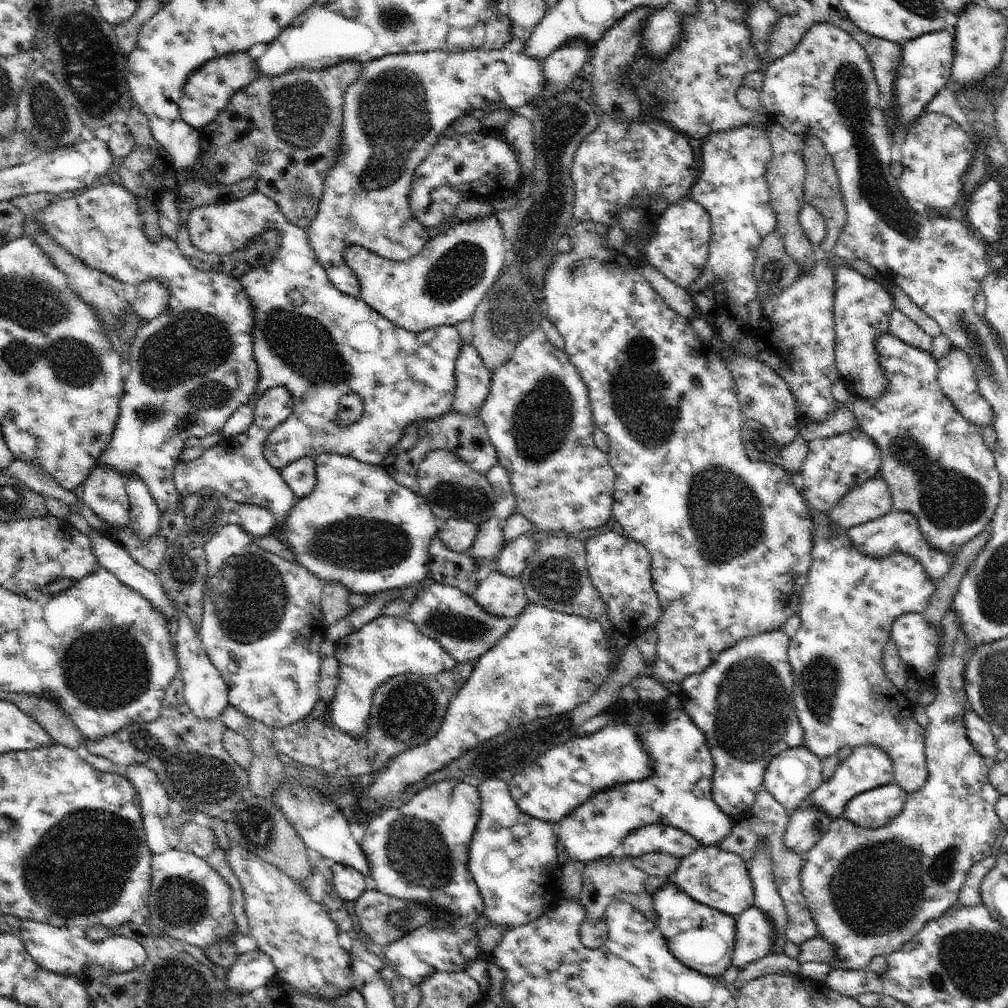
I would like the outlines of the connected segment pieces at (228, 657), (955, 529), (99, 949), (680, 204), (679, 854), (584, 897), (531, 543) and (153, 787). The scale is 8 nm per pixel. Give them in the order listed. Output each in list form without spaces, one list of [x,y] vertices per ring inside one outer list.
[[[235,520],[221,528],[203,547],[208,574],[199,632],[212,664],[226,680],[229,704],[244,716],[274,730],[306,718],[319,700],[320,647],[327,629],[322,614],[325,582],[300,564],[262,549]]]
[[[882,332],[876,340],[876,352],[880,366],[886,372],[886,392],[876,400],[864,400],[854,395],[848,405],[859,429],[880,448],[882,466],[879,477],[888,484],[893,509],[916,518],[918,528],[932,550],[956,556],[966,542],[987,530],[995,514],[1001,482],[993,451],[982,441],[980,426],[968,422],[956,410],[956,404],[944,396],[937,380],[937,360],[929,352],[906,344],[892,332]]]
[[[20,919],[19,937],[24,948],[34,958],[36,964],[40,965],[40,968],[56,972],[56,974],[64,974],[64,976],[80,978],[84,964],[96,964],[114,974],[130,972],[130,970],[142,966],[147,957],[146,949],[134,939],[112,935],[100,942],[92,942],[86,937],[73,936],[68,931],[68,927],[55,927],[35,920]]]
[[[690,198],[678,200],[662,213],[651,235],[650,242],[644,246],[644,262],[660,270],[668,280],[681,288],[686,289],[694,284],[702,274],[709,256],[712,236],[710,214]]]
[[[651,824],[630,832],[618,849],[629,858],[663,852],[681,859],[694,854],[698,848],[702,844],[694,836],[668,825]]]
[[[606,857],[597,861],[589,861],[588,866],[586,866],[586,870],[582,872],[583,878],[583,886],[582,892],[578,899],[578,903],[580,903],[584,910],[584,917],[582,924],[580,925],[580,940],[582,944],[590,949],[595,949],[599,947],[606,939],[608,929],[604,926],[605,922],[605,912],[607,906],[614,900],[614,896],[618,894],[618,892],[630,892],[630,894],[642,894],[645,892],[644,890],[644,882],[646,882],[646,878],[648,875],[642,870],[638,870],[632,861],[629,858],[622,858],[622,860],[618,860],[618,858],[614,858],[614,860],[610,860],[610,857]]]
[[[528,535],[519,536],[512,542],[504,542],[499,552],[497,570],[508,578],[516,578],[528,566],[528,561],[536,552],[538,541],[532,540]]]
[[[130,764],[122,769],[122,775],[140,796],[141,813],[165,820],[170,810],[168,795],[156,772],[144,764]]]

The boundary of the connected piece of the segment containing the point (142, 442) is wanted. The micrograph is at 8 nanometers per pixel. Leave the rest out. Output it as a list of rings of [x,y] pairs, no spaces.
[[[97,184],[92,186],[90,189],[85,189],[83,192],[78,192],[72,196],[72,198],[61,199],[50,206],[46,206],[44,210],[40,210],[36,214],[36,222],[40,222],[38,228],[46,230],[46,234],[50,238],[54,238],[56,244],[60,244],[62,248],[66,248],[70,254],[80,258],[86,266],[92,268],[92,270],[97,270],[102,272],[102,274],[107,274],[110,278],[115,278],[120,282],[140,284],[146,282],[146,280],[152,280],[156,278],[158,282],[162,282],[168,292],[170,292],[170,304],[168,305],[168,310],[165,310],[160,316],[157,316],[152,321],[147,321],[144,323],[142,328],[138,330],[134,342],[131,344],[129,350],[130,360],[127,364],[126,369],[126,380],[125,389],[122,402],[120,403],[119,418],[112,434],[112,440],[110,444],[106,446],[106,450],[102,453],[102,456],[98,458],[97,464],[102,464],[102,466],[110,466],[114,468],[116,472],[120,472],[124,478],[126,478],[126,473],[130,476],[136,476],[136,478],[142,478],[142,484],[148,486],[150,494],[152,494],[152,500],[156,502],[158,510],[160,512],[166,512],[166,510],[178,510],[180,505],[182,505],[181,493],[178,492],[176,486],[174,486],[173,470],[176,464],[180,461],[180,452],[184,448],[184,440],[190,438],[191,436],[196,436],[201,439],[208,436],[208,434],[214,434],[218,430],[223,430],[224,423],[240,408],[248,402],[248,399],[252,394],[256,385],[258,384],[258,378],[260,378],[260,370],[258,364],[254,358],[254,306],[248,298],[243,286],[240,284],[239,279],[232,278],[224,273],[217,273],[214,271],[203,271],[195,266],[182,254],[180,248],[176,244],[175,240],[170,240],[168,236],[161,236],[160,240],[156,244],[150,244],[146,232],[144,232],[144,222],[142,222],[142,216],[138,212],[138,198],[134,194],[130,194],[126,188],[123,186],[118,186],[115,184],[102,185]]]

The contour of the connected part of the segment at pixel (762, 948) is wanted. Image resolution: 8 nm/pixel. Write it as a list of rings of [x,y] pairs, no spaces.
[[[752,905],[744,910],[736,920],[736,942],[734,942],[734,954],[732,954],[731,965],[743,970],[747,964],[750,964],[770,953],[774,946],[774,924],[768,922],[768,916]]]

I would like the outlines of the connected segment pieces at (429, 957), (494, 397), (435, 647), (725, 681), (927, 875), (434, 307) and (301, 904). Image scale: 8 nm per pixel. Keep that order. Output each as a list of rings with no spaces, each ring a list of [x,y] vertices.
[[[442,780],[420,790],[406,804],[382,810],[368,823],[360,844],[376,891],[438,906],[451,915],[451,923],[414,930],[384,949],[384,959],[416,986],[434,972],[465,972],[472,960],[489,957],[480,950],[475,931],[475,921],[485,906],[468,866],[470,843],[480,814],[477,787],[458,780]]]
[[[538,328],[529,334],[512,352],[512,358],[491,372],[492,384],[478,417],[484,422],[490,442],[494,445],[498,464],[508,471],[516,496],[515,512],[526,516],[536,531],[554,534],[576,534],[604,526],[612,514],[616,475],[607,453],[600,450],[593,438],[596,432],[588,388],[580,372],[567,354],[558,350]]]
[[[384,614],[337,642],[336,658],[339,664],[338,686],[328,711],[333,724],[352,738],[366,736],[374,692],[386,680],[404,673],[440,674],[459,664],[439,642],[426,638],[412,622]]]
[[[781,630],[742,638],[702,674],[689,676],[680,684],[683,708],[704,732],[713,758],[712,800],[730,818],[752,808],[772,758],[804,742],[788,660],[790,639]]]
[[[952,605],[942,618],[941,625],[935,675],[937,695],[936,700],[925,708],[930,721],[925,729],[928,780],[920,790],[908,794],[902,814],[896,816],[888,826],[874,830],[862,828],[840,816],[833,819],[828,832],[806,854],[800,871],[802,894],[808,910],[812,912],[820,938],[832,944],[832,950],[836,948],[840,962],[832,966],[826,962],[806,962],[800,965],[801,976],[825,982],[833,969],[863,969],[874,956],[887,957],[904,946],[928,922],[940,918],[956,904],[966,873],[978,861],[991,855],[992,844],[1004,827],[995,811],[1001,794],[992,786],[988,764],[968,740],[964,726],[964,714],[970,708],[962,676],[971,644],[966,632],[962,632],[962,620]]]
[[[490,214],[472,222],[451,224],[448,230],[440,232],[435,238],[429,238],[424,248],[408,260],[390,261],[360,245],[352,245],[346,249],[345,261],[358,275],[361,284],[360,299],[396,326],[421,333],[440,325],[456,325],[471,318],[480,300],[492,288],[500,270],[504,268],[503,234],[498,218],[495,214]]]
[[[229,840],[225,857],[232,874],[242,884],[250,934],[257,941],[258,949],[270,956],[278,980],[294,986],[302,994],[316,994],[328,1002],[355,988],[350,978],[351,956],[338,936],[336,924],[328,916],[326,905],[312,900],[285,871],[258,858],[234,840]]]

